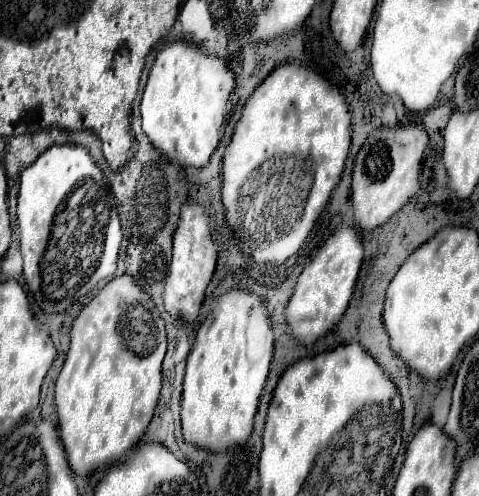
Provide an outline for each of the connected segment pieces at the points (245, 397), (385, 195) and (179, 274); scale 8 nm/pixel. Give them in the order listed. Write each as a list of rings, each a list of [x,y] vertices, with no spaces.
[[[233,290],[227,304],[223,304],[221,296],[213,318],[201,324],[197,342],[187,358],[181,396],[181,420],[187,444],[209,452],[223,452],[249,440],[271,356],[273,328],[265,302],[247,290]]]
[[[395,126],[377,128],[369,134],[367,142],[361,146],[351,182],[351,206],[357,232],[375,232],[383,226],[405,202],[419,192],[421,160],[427,148],[427,134],[419,126]]]
[[[189,202],[181,208],[181,220],[177,232],[173,236],[173,260],[169,266],[169,278],[165,284],[165,310],[177,320],[177,326],[185,326],[193,322],[201,310],[205,290],[211,282],[217,262],[217,244],[211,238],[209,230],[209,216],[203,206],[197,202]]]

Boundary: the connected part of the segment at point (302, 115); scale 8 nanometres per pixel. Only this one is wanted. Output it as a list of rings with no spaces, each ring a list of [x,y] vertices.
[[[299,62],[279,64],[247,98],[233,138],[223,154],[221,194],[227,224],[231,228],[239,228],[239,224],[243,224],[243,188],[247,188],[247,180],[255,180],[255,172],[259,172],[263,164],[279,164],[279,168],[283,168],[283,164],[291,164],[291,168],[287,168],[287,172],[291,172],[291,180],[299,180],[299,184],[307,188],[307,200],[303,200],[299,220],[295,220],[287,232],[279,232],[279,236],[263,236],[263,240],[259,240],[263,256],[251,256],[251,260],[281,266],[307,240],[331,196],[333,186],[339,184],[351,144],[349,120],[351,114],[339,90]]]

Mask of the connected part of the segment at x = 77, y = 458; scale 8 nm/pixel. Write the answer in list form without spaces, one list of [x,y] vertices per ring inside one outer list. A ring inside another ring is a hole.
[[[131,276],[113,278],[103,290],[99,290],[99,294],[75,318],[73,328],[71,328],[71,346],[69,346],[65,364],[63,364],[63,368],[59,372],[59,378],[57,378],[57,384],[55,384],[55,406],[57,406],[57,414],[59,414],[59,438],[61,438],[63,448],[67,452],[67,462],[71,464],[71,470],[77,476],[87,476],[93,470],[97,470],[99,466],[103,466],[107,462],[113,462],[113,460],[119,460],[131,446],[135,446],[141,440],[141,436],[145,434],[145,430],[147,430],[147,426],[149,426],[149,422],[153,418],[153,412],[155,412],[155,406],[157,406],[157,400],[159,400],[159,390],[161,390],[161,362],[163,362],[165,350],[167,350],[165,322],[163,322],[159,310],[155,308],[151,296],[147,296],[143,290],[135,288],[135,282],[133,282]]]

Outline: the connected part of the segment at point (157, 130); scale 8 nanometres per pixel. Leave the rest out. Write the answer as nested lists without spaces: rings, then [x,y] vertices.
[[[173,42],[167,44],[155,58],[151,68],[143,98],[141,98],[141,118],[143,118],[143,132],[151,140],[151,144],[163,152],[169,160],[177,162],[179,166],[203,168],[209,162],[209,156],[215,152],[219,140],[223,138],[225,126],[225,106],[235,90],[231,84],[231,72],[217,56],[205,54],[199,46],[187,42]]]

